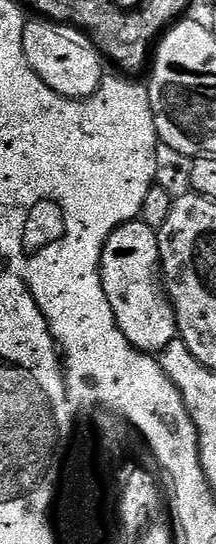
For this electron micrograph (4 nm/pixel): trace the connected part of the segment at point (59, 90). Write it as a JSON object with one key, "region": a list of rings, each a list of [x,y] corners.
{"region":[[[50,18],[28,19],[23,26],[23,45],[29,66],[52,88],[58,96],[68,96],[71,100],[86,100],[92,96],[105,79],[104,57],[86,32],[70,25],[61,24]]]}

